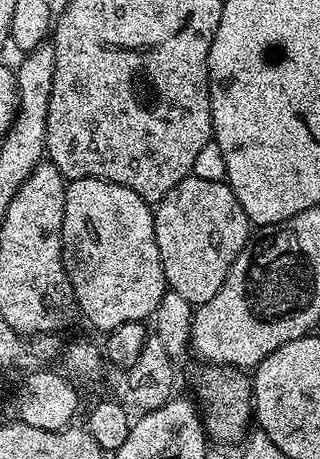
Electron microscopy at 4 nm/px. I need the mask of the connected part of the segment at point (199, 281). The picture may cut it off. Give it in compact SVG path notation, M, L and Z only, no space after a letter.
M185 177L157 202L153 210L156 247L164 267L169 292L188 299L195 307L208 303L228 275L232 263L251 240L252 226L240 199L226 181Z

